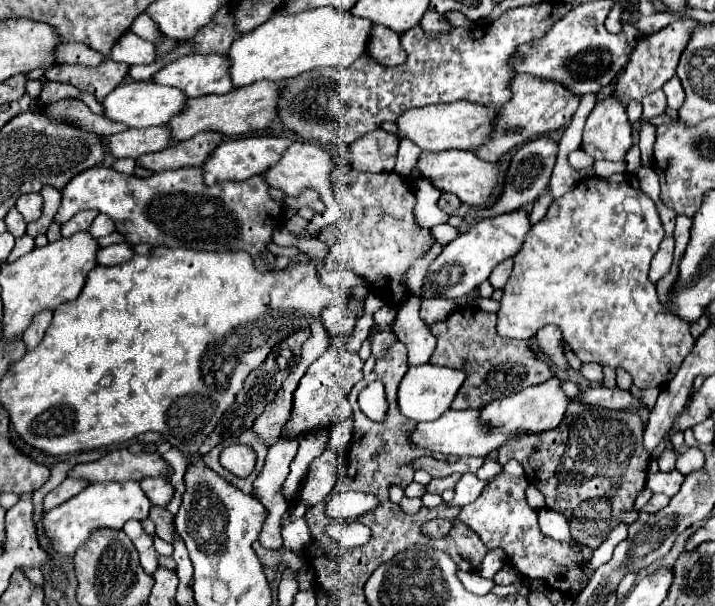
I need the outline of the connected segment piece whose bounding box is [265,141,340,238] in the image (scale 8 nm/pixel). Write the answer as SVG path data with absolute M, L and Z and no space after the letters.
M295 141L283 155L283 159L271 167L271 173L267 175L267 183L271 183L271 187L279 187L283 189L287 195L301 195L303 189L313 189L319 193L319 197L325 204L325 210L313 216L310 220L304 238L316 237L319 232L327 225L333 224L340 217L340 210L335 200L333 189L331 189L331 173L333 173L335 161L331 159L331 153L325 151L321 145L317 143L309 143L309 141Z

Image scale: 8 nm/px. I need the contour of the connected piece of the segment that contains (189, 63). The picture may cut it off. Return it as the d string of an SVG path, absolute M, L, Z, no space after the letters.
M191 55L157 71L153 81L177 87L189 97L203 97L211 93L221 95L233 91L229 69L231 61L227 55Z

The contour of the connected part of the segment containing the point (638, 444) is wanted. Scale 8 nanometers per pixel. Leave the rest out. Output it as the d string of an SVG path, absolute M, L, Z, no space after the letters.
M575 401L569 403L567 415L557 429L519 439L515 443L507 443L499 449L501 465L505 465L511 457L523 463L525 475L531 481L531 485L535 485L545 495L545 505L553 511L563 513L569 519L571 535L585 547L591 547L591 551L595 551L607 539L607 535L621 523L621 513L633 511L635 495L639 489L643 489L649 467L649 455L647 451L643 451L643 423L637 413L613 411Z

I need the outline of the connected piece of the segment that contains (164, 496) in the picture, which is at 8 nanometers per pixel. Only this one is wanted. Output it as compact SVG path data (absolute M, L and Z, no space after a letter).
M141 479L139 485L143 487L143 491L151 499L151 503L159 505L159 507L167 507L175 495L175 489L167 479Z

